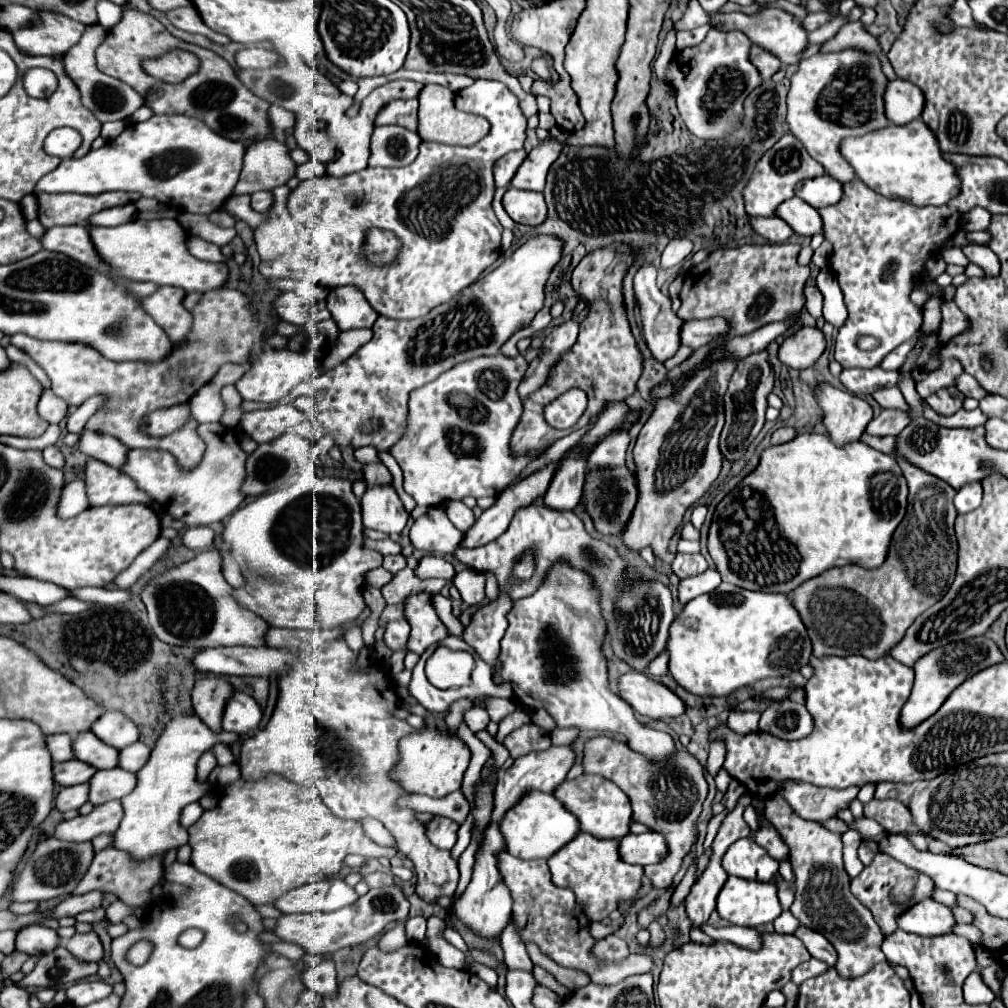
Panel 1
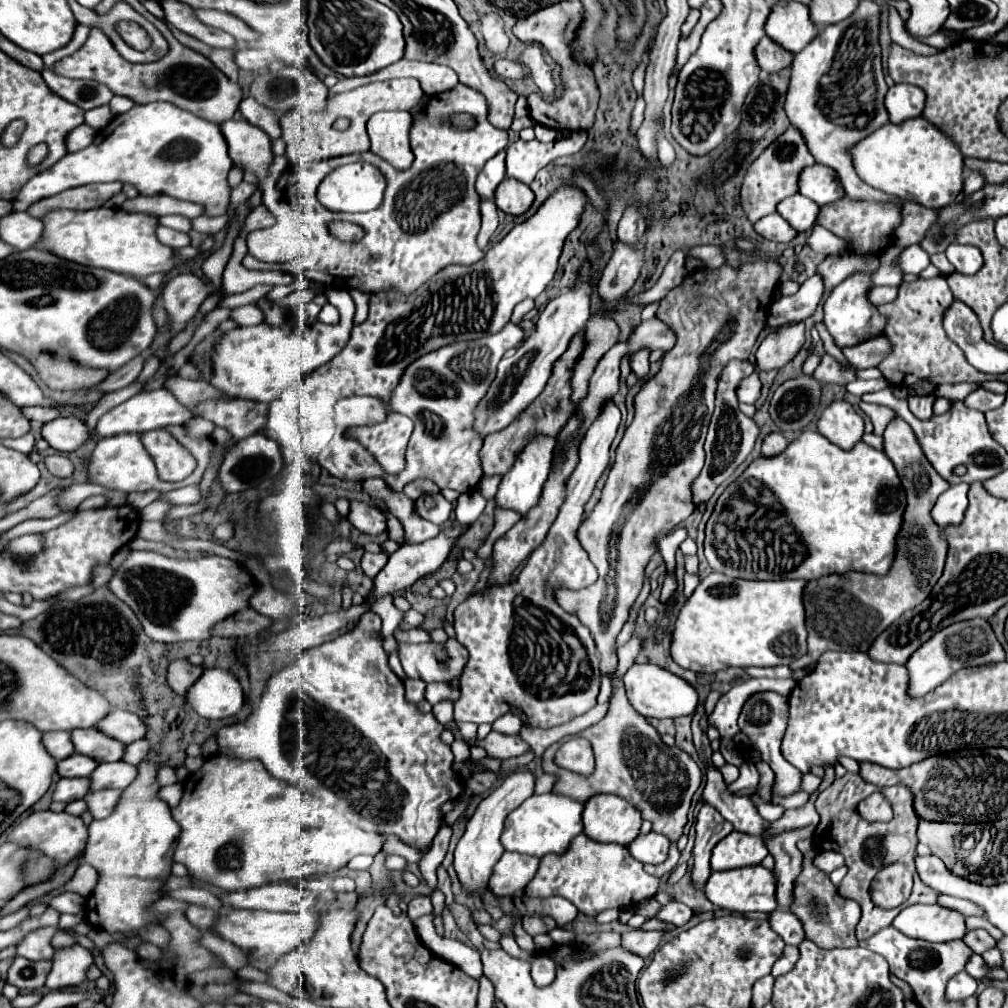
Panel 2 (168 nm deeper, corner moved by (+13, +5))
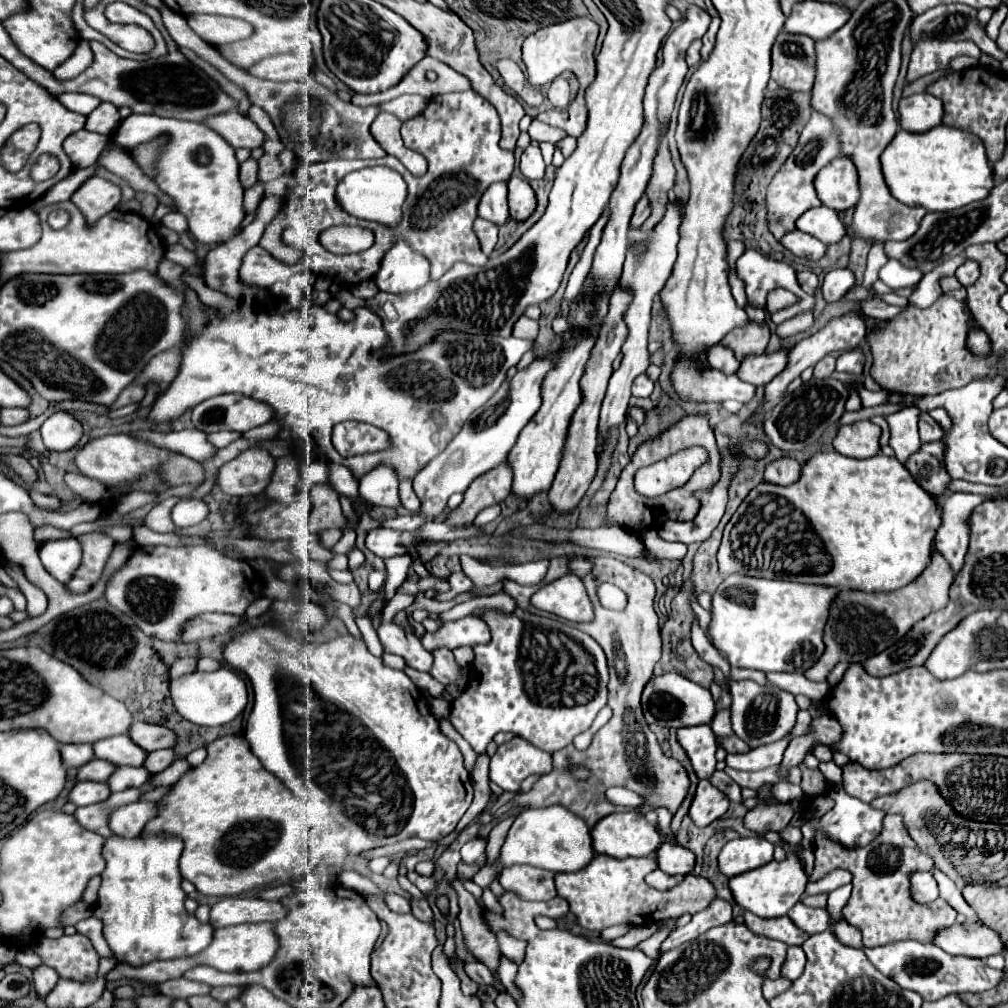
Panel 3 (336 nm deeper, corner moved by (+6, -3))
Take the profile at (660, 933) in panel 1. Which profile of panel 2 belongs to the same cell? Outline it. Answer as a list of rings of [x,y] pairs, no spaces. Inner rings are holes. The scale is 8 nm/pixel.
[[[652,897],[641,901],[635,907],[635,912],[644,916],[646,919],[651,919],[657,915],[660,907],[661,905],[656,901],[654,897]]]

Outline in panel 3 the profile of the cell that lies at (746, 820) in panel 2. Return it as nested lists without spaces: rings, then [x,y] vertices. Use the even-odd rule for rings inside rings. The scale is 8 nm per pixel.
[[[711,725],[681,727],[677,731],[677,739],[687,751],[699,779],[709,779],[715,773],[715,747],[719,745],[719,739],[715,737]]]

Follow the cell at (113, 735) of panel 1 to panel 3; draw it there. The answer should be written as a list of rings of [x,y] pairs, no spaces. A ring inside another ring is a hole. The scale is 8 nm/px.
[[[133,721],[129,727],[129,733],[133,743],[137,743],[145,751],[155,751],[155,749],[165,749],[175,745],[175,733],[167,727],[161,725],[151,725],[151,723],[141,723]]]

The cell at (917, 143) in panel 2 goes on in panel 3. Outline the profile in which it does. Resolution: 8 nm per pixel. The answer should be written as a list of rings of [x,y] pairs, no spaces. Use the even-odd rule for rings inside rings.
[[[945,125],[925,133],[899,131],[881,153],[881,173],[897,201],[911,207],[919,205],[927,211],[953,211],[981,201],[995,185],[983,143],[973,133]]]

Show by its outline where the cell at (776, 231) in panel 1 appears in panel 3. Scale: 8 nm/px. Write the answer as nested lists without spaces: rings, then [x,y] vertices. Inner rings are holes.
[[[797,229],[789,231],[785,237],[781,237],[781,245],[785,249],[789,249],[791,253],[795,253],[799,257],[813,259],[813,261],[821,259],[825,255],[825,251],[827,251],[827,247],[819,239],[807,235],[803,231],[797,231]]]

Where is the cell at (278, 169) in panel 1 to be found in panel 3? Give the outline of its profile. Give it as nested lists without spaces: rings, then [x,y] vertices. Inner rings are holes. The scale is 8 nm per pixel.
[[[237,111],[221,113],[215,117],[209,117],[205,121],[211,129],[215,129],[233,149],[257,149],[265,141],[265,133],[259,131],[259,127],[249,121],[245,115]]]

